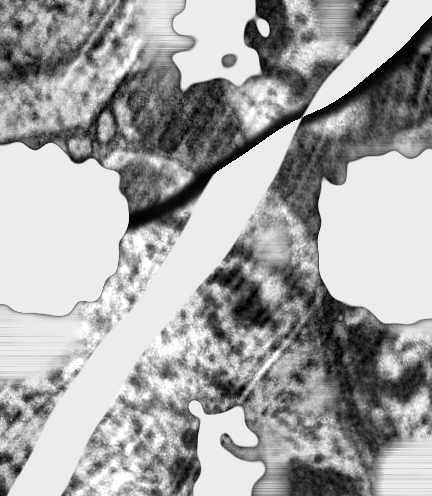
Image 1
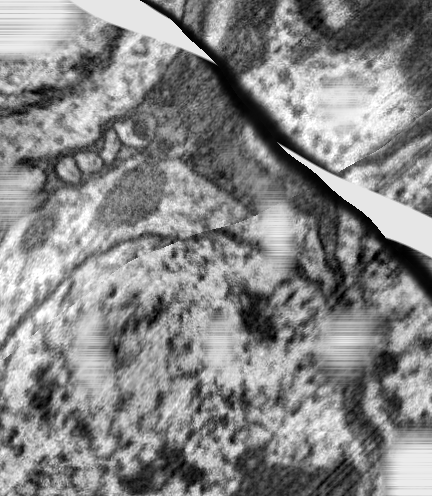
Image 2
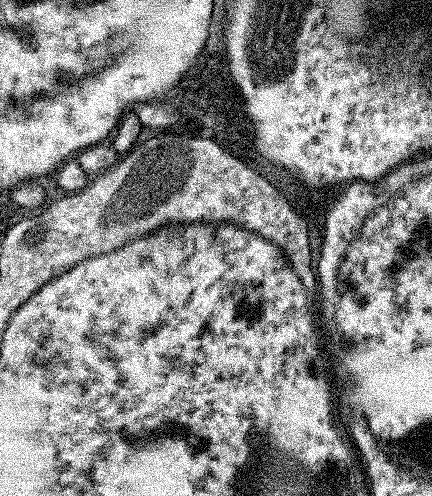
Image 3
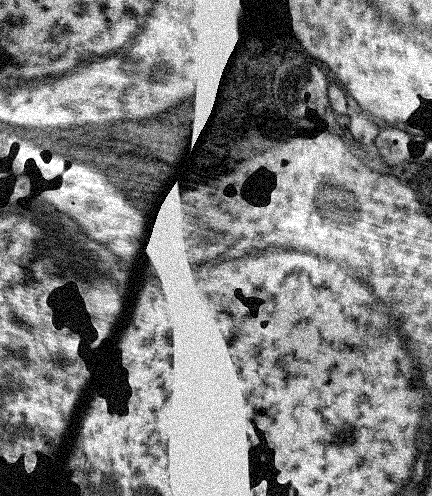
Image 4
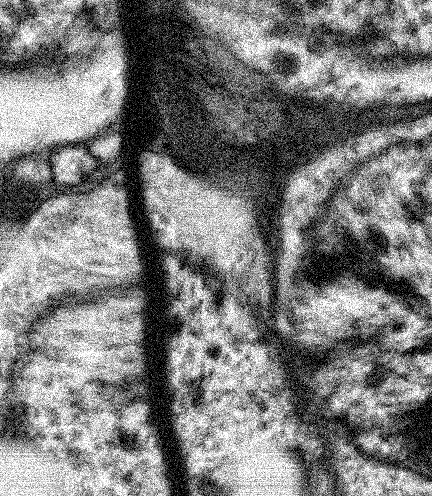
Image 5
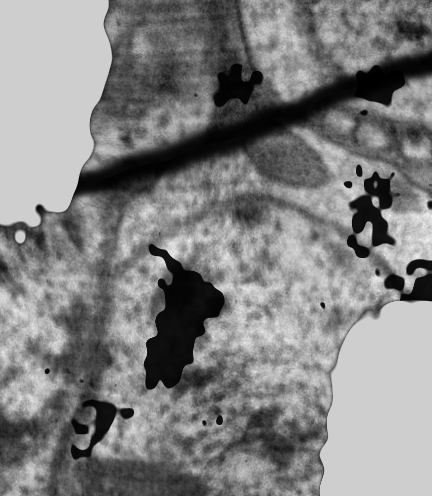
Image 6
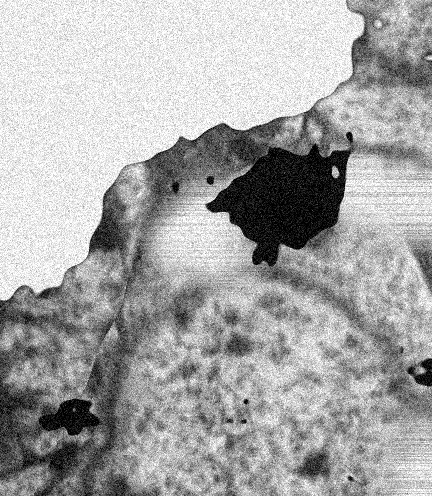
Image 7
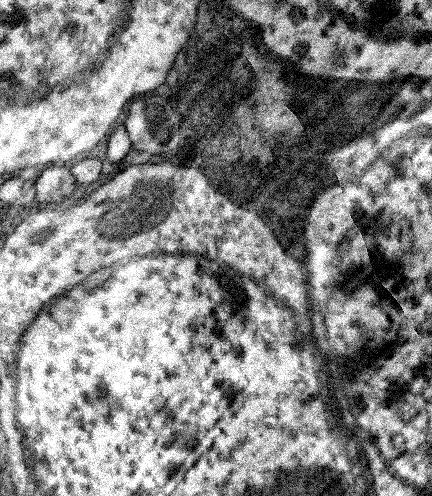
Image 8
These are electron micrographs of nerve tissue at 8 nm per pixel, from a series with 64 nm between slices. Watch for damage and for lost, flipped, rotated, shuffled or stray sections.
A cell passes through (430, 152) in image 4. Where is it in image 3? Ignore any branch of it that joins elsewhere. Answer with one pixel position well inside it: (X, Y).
(26, 197)

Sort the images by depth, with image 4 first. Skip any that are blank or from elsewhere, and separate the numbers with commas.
4, 7, 5, 8, 1, 6, 2, 3

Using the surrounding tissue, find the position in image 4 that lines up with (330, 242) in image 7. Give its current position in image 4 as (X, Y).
(354, 219)

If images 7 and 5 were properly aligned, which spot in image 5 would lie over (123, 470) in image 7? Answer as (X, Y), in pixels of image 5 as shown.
(285, 442)

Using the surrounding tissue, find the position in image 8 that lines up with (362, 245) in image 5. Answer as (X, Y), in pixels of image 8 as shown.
(366, 225)

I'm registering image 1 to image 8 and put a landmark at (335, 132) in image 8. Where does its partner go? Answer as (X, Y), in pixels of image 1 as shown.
(353, 134)

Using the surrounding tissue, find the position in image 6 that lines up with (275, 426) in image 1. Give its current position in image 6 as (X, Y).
(152, 421)

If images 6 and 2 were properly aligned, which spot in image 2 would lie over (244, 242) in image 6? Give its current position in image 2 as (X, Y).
(193, 258)

